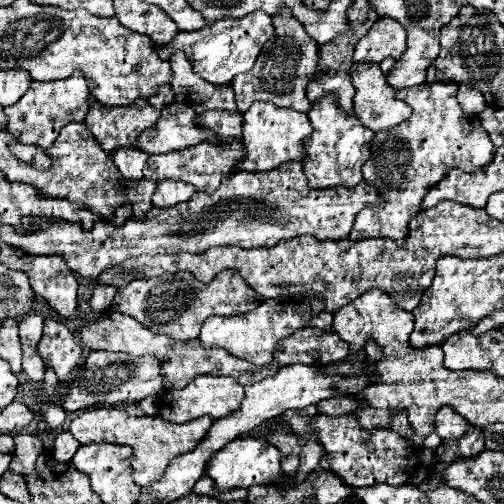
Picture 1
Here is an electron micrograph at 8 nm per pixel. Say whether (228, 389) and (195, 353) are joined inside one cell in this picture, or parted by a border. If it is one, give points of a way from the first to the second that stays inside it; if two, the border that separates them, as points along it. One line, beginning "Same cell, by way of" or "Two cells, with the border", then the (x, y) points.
Two cells, with the border (165, 390), (184, 389), (196, 377), (205, 374), (233, 377), (240, 385), (244, 386)

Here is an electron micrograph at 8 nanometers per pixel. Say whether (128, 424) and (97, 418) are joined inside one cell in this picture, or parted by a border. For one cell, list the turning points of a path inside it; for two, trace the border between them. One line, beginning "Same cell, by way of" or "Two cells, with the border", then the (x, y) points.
Same cell, by way of (113, 420)

